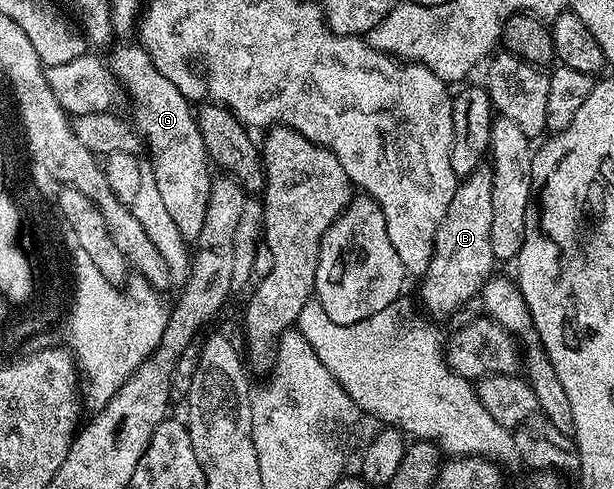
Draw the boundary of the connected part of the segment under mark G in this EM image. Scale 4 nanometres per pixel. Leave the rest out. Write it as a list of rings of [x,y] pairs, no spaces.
[[[140,43],[121,44],[113,52],[111,69],[117,83],[133,99],[137,109],[131,115],[131,123],[141,135],[144,147],[149,152],[148,163],[159,186],[159,198],[167,206],[179,234],[187,242],[199,238],[203,222],[207,218],[207,198],[211,194],[211,161],[209,152],[203,146],[203,134],[199,134],[194,105],[151,62]]]

